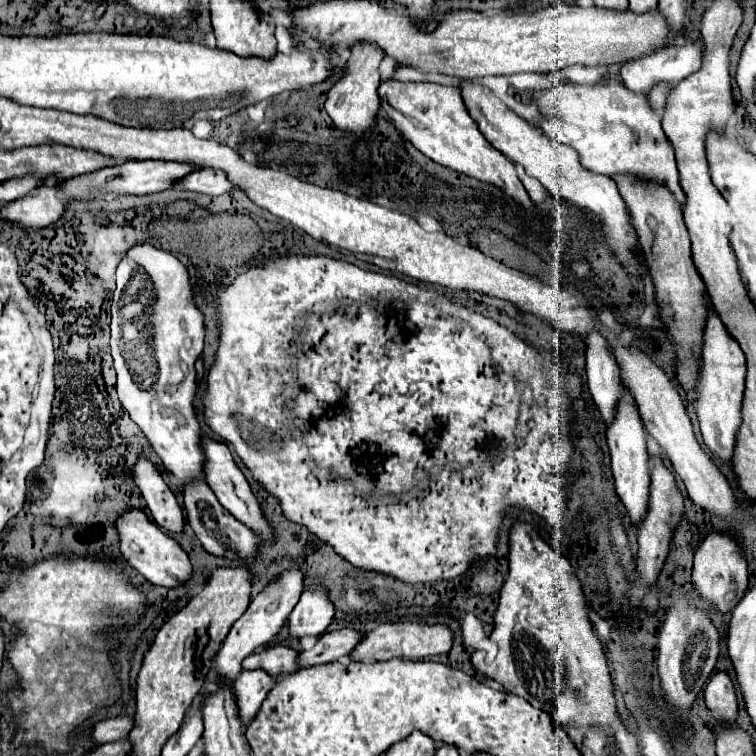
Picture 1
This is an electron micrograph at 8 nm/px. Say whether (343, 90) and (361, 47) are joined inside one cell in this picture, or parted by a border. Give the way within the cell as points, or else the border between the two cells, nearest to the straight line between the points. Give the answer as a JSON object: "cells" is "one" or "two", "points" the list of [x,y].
{"cells":"one","points":[[355,70]]}

